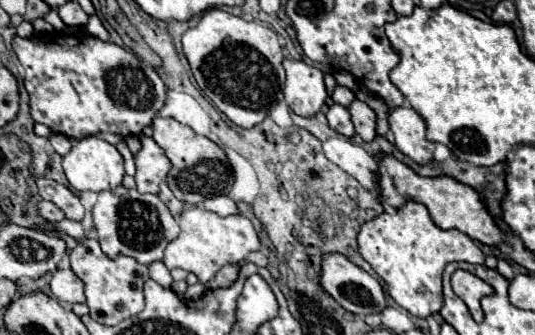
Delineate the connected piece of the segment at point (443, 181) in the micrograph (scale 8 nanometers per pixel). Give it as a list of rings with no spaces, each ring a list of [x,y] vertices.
[[[391,155],[379,157],[379,183],[383,189],[383,197],[391,207],[401,207],[405,201],[417,201],[429,209],[433,223],[441,229],[459,229],[465,235],[469,235],[471,239],[481,241],[489,247],[507,243],[505,233],[501,231],[501,227],[497,225],[497,221],[489,213],[481,193],[471,185],[465,185],[465,183],[461,183],[449,175],[421,177],[411,167],[407,167],[405,163],[397,161]]]

